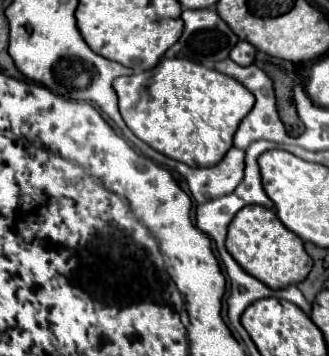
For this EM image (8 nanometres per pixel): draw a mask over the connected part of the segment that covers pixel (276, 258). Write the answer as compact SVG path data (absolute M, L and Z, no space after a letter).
M246 206L234 216L228 226L226 250L250 276L258 278L272 290L302 282L312 268L312 258L306 254L304 242L284 228L278 216L264 206Z

